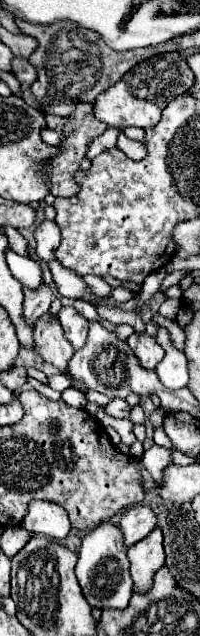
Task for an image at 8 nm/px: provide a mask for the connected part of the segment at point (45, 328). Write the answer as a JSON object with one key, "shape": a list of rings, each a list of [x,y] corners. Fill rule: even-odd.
{"shape":[[[47,313],[41,321],[37,321],[37,325],[35,325],[35,329],[33,329],[33,351],[35,351],[37,355],[41,355],[43,361],[47,361],[47,363],[55,365],[57,369],[61,369],[61,371],[71,379],[71,385],[73,385],[75,389],[79,389],[79,391],[83,391],[83,393],[87,391],[87,387],[83,385],[83,381],[75,379],[75,377],[69,375],[69,371],[67,371],[67,363],[69,363],[69,359],[73,357],[75,349],[73,349],[71,343],[65,339],[59,321],[51,319],[49,313]]]}

